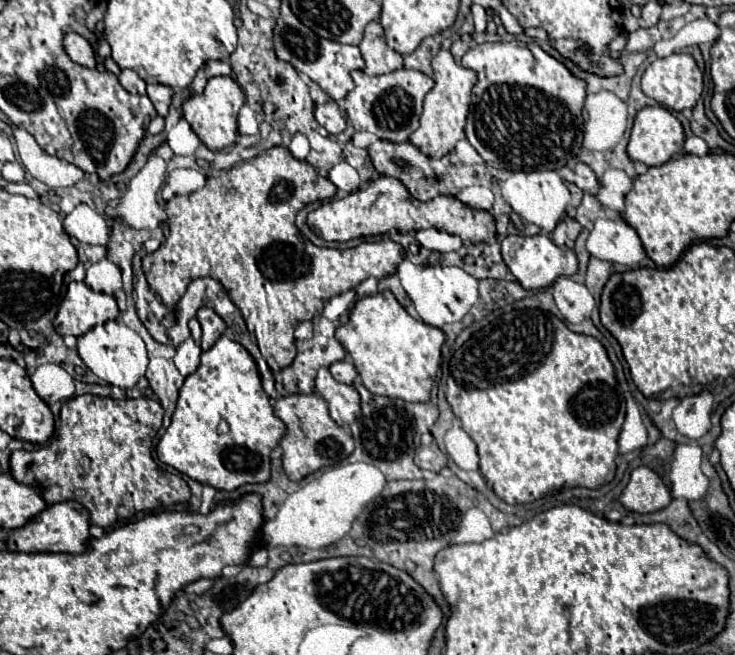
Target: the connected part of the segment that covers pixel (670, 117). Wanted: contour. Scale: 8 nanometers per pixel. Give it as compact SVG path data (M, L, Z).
M661 105L643 107L635 115L635 123L633 123L629 145L627 145L627 155L631 161L641 161L649 167L659 167L663 163L667 163L669 159L677 157L679 153L683 153L683 141L685 141L683 127L671 111L667 111Z

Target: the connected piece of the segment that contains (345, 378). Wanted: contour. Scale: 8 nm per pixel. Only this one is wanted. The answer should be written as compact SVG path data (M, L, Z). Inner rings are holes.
M349 361L333 363L333 365L329 367L329 371L331 371L331 375L333 375L337 381L341 381L341 383L353 383L353 379L357 377L357 369L355 369L355 365L349 363Z

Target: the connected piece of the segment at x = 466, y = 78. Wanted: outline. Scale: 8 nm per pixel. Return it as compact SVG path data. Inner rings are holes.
M443 47L433 57L431 65L433 65L435 87L425 95L421 125L411 135L411 143L429 157L443 157L449 151L453 151L453 147L459 139L465 139L463 129L465 129L465 119L467 119L467 111L469 111L469 101L471 101L471 87L475 85L477 75L475 75L475 71L465 69L459 63L455 63L449 49L443 49Z

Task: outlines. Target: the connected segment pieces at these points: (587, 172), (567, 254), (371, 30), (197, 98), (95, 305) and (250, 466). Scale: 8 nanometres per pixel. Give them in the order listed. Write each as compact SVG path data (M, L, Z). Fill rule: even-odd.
M577 163L575 171L569 169L569 167L563 167L561 169L561 179L567 179L567 181L575 183L579 189L583 189L585 193L591 193L591 195L597 195L599 189L601 189L601 181L597 179L595 171L585 163Z
M543 233L531 235L531 237L509 235L501 243L501 253L503 253L503 261L509 267L509 271L515 275L515 279L527 291L533 291L533 289L549 289L557 277L573 275L577 271L577 257L575 257L573 249L555 245Z
M371 21L365 27L365 35L359 43L359 49L365 59L363 71L367 75L383 75L403 67L403 57L385 43L383 27L379 25L379 21Z
M213 77L207 81L203 95L191 95L183 101L183 117L211 151L223 151L237 139L237 113L243 103L245 93L231 77Z
M69 283L67 295L53 321L59 335L81 337L95 325L111 321L119 315L115 297L95 293L85 283Z
M223 335L201 355L201 365L179 389L171 425L157 443L157 457L201 485L231 493L241 485L257 485L269 479L269 455L285 431L285 423L275 415L269 395L261 387L253 357L237 341Z

